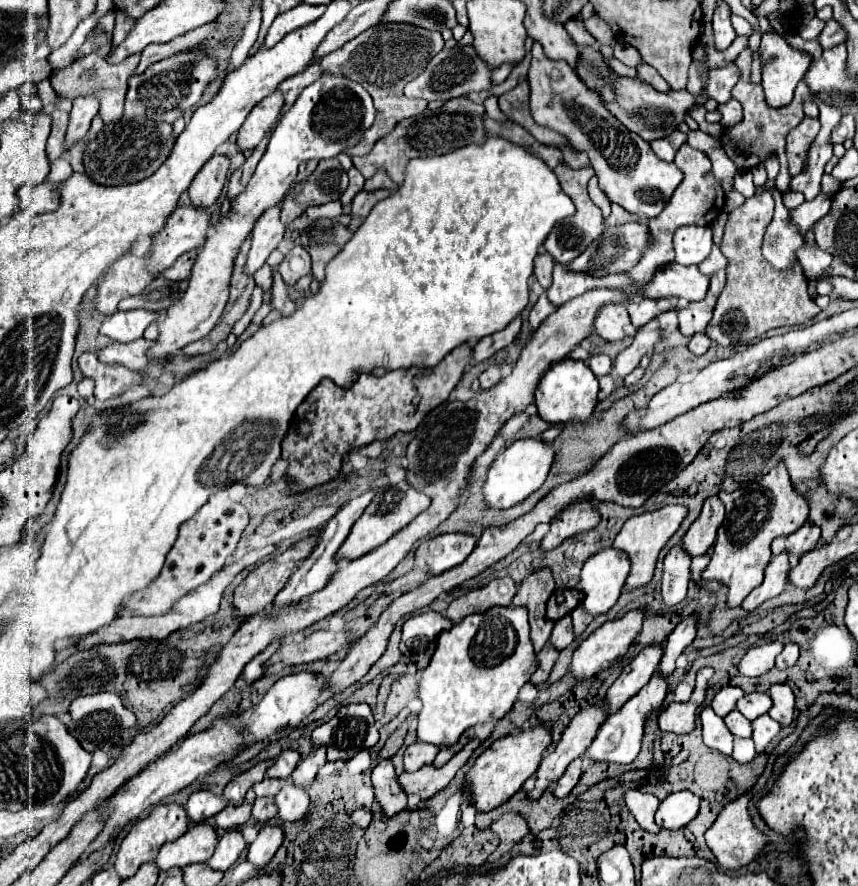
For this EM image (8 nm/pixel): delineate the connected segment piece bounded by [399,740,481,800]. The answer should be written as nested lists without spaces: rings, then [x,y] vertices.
[[[471,740],[461,752],[457,752],[445,766],[423,766],[417,772],[403,772],[399,776],[401,786],[407,794],[421,794],[423,800],[431,798],[439,790],[443,790],[459,772],[459,768],[465,766],[465,762],[471,758],[471,754],[481,746],[481,740]]]

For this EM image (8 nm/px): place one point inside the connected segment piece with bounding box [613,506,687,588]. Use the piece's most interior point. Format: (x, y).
(642, 537)

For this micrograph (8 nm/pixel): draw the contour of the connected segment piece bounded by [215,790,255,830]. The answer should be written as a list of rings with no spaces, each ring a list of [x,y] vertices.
[[[249,790],[247,796],[245,796],[245,802],[239,804],[239,806],[233,806],[233,804],[227,804],[217,816],[215,816],[215,824],[223,830],[233,830],[233,828],[239,828],[243,826],[249,816],[251,816],[251,806],[253,806],[253,800],[255,800],[255,792]]]

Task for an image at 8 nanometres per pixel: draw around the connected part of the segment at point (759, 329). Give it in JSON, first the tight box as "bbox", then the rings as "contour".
{"bbox":[707,192,821,346],"contour":[[[761,192],[749,198],[743,208],[737,208],[727,216],[723,240],[719,244],[723,256],[729,260],[727,286],[715,304],[713,318],[707,326],[707,336],[717,344],[721,342],[721,346],[747,344],[771,328],[805,324],[821,312],[821,308],[807,294],[809,280],[803,276],[801,264],[777,270],[761,254],[763,234],[773,218],[773,206],[775,202],[771,192]]]}

